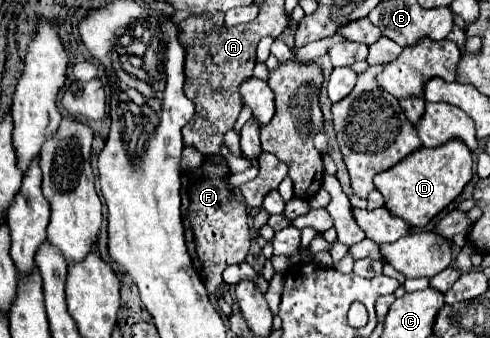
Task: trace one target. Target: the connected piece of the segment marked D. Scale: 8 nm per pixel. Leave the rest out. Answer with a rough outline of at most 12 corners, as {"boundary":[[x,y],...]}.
{"boundary":[[465,142],[375,176],[385,208],[427,226],[473,176]]}

